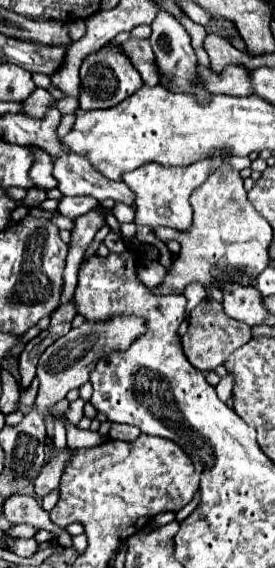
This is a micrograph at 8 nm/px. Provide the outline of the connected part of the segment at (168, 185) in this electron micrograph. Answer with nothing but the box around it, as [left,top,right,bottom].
[123,158,221,232]

